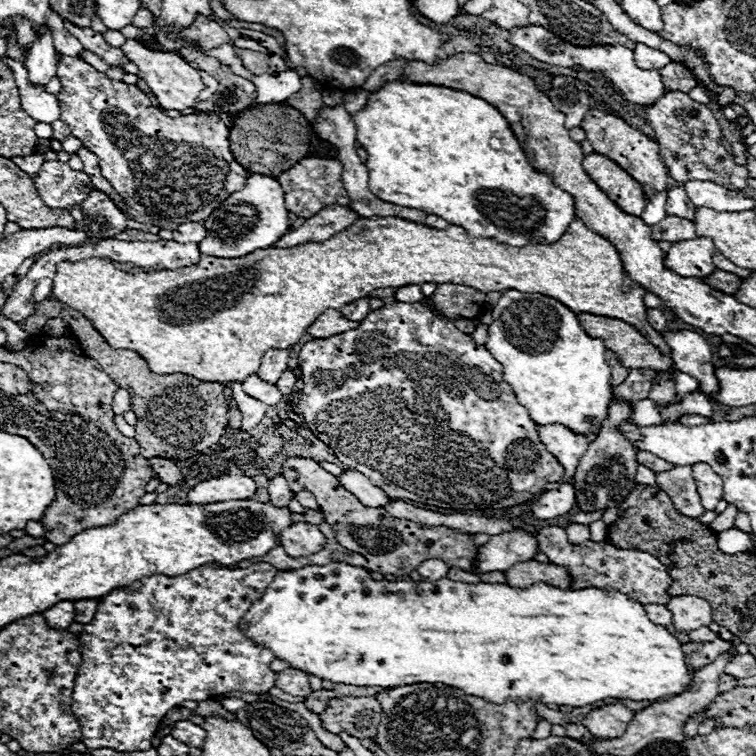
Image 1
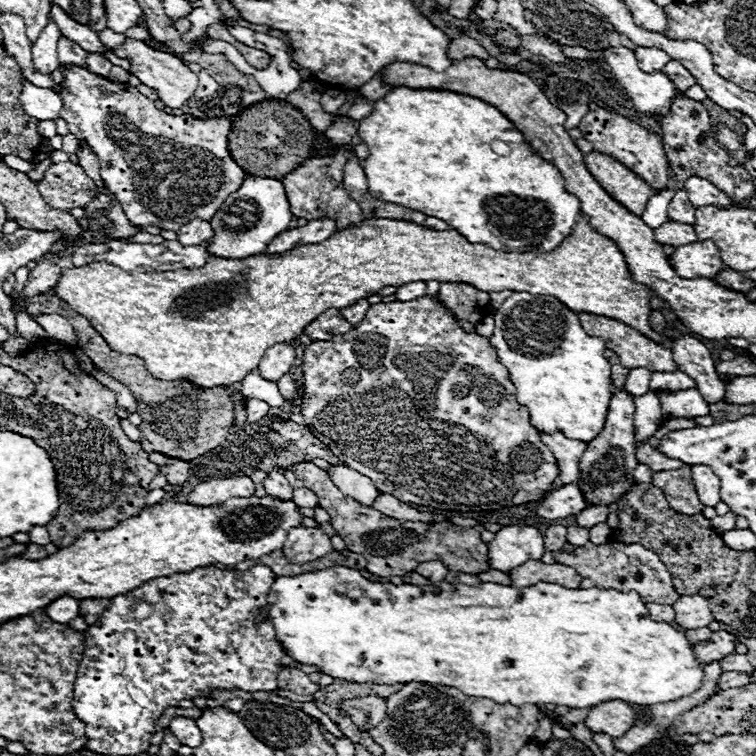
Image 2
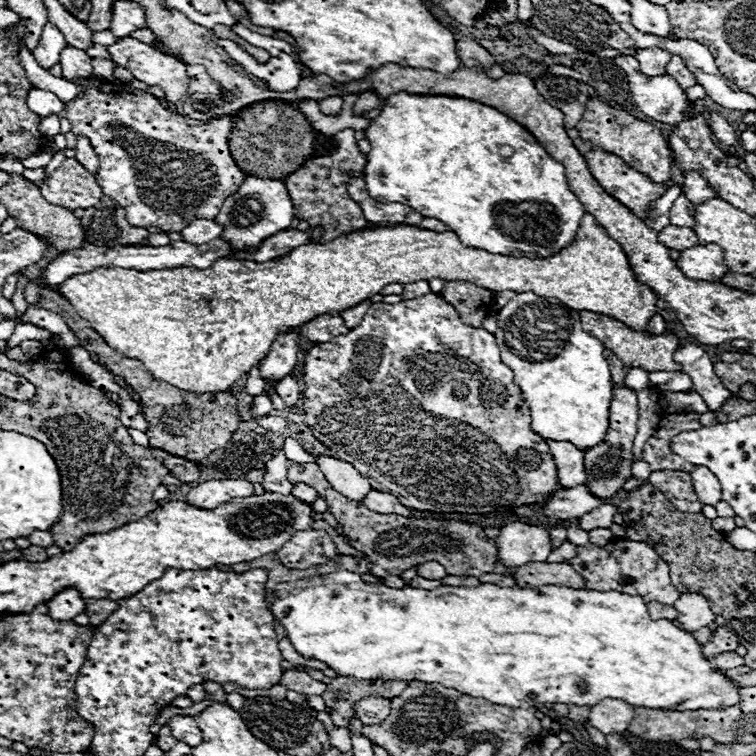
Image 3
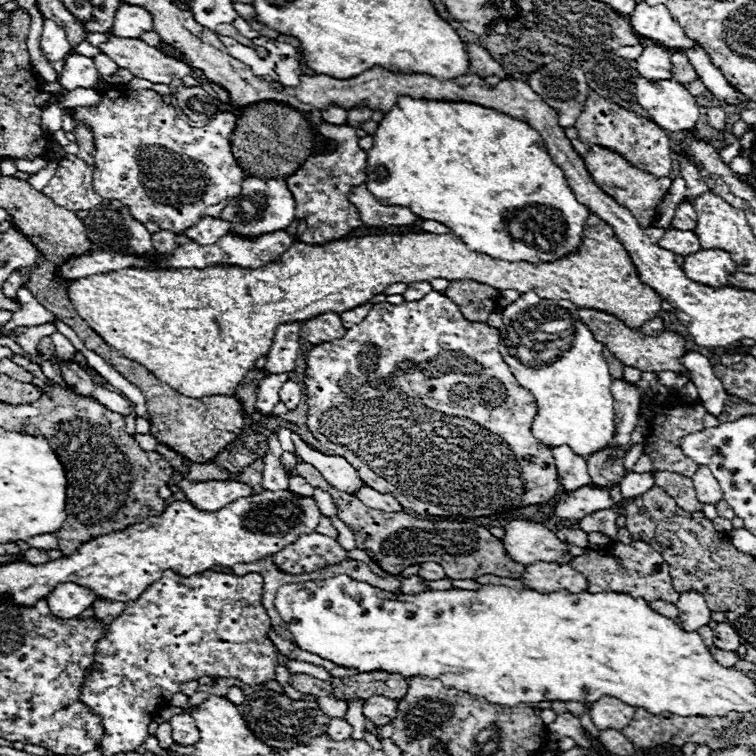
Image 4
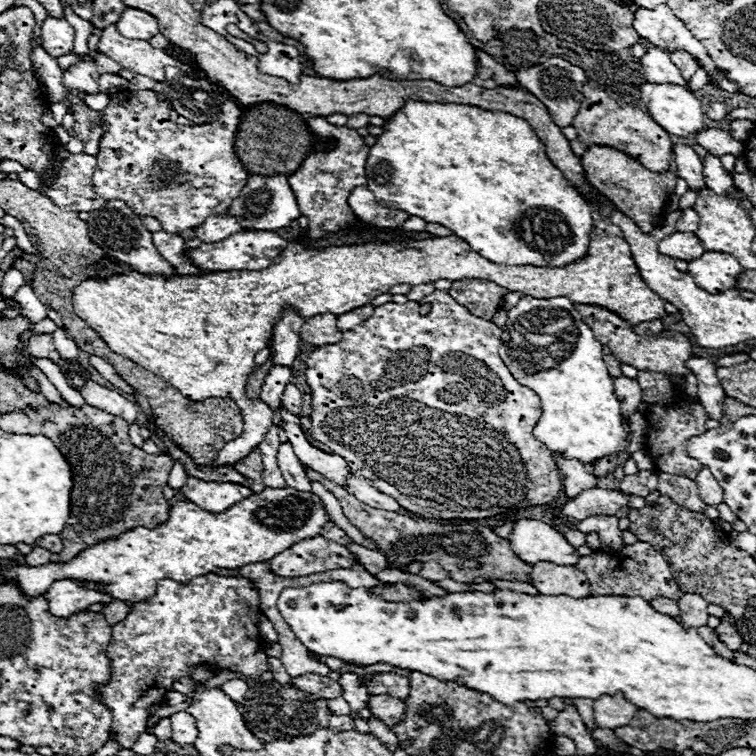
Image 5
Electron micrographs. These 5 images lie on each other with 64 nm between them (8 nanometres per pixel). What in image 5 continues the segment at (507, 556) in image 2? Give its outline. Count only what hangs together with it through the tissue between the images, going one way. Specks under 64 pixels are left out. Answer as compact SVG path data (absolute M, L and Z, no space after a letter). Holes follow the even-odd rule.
M518 520L514 522L512 534L508 536L512 552L528 564L556 562L560 566L574 566L580 554L566 542L566 538L552 526L540 520Z

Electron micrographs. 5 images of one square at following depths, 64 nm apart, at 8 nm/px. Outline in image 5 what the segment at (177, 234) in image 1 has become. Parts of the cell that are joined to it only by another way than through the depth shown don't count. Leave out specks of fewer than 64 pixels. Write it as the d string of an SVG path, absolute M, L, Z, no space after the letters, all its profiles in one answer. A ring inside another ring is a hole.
M210 216L198 228L194 228L194 234L198 240L202 240L206 244L214 244L240 230L242 230L242 226L232 216Z

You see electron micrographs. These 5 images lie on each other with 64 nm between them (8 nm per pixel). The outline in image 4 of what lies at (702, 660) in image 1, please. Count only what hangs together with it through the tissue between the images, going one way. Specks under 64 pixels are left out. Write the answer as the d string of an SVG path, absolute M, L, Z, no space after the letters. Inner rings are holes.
M720 622L714 628L714 646L722 648L722 650L734 650L736 652L740 646L740 636L736 634L736 630L730 624Z

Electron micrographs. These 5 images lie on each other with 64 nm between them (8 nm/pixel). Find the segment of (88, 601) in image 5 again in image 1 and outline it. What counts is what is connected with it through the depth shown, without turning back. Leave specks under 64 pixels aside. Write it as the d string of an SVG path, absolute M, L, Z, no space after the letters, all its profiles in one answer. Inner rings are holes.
M58 602L54 608L42 614L50 628L66 630L74 622L74 604L72 602Z

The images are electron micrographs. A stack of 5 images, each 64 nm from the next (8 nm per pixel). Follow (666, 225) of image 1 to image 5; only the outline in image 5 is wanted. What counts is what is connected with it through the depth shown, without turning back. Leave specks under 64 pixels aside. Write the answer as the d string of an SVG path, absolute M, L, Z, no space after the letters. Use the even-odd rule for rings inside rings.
M674 232L658 242L658 250L662 254L668 254L672 258L680 258L686 262L702 256L702 252L704 252L702 242L696 238L694 232Z

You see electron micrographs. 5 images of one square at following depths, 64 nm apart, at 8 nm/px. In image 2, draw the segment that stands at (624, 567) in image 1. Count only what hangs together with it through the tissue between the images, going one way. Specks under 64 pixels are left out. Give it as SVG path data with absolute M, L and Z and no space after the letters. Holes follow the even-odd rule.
M550 526L546 532L544 532L544 550L546 552L552 552L556 562L558 564L566 564L570 568L574 568L580 576L582 576L582 584L580 588L584 586L596 586L596 588L604 588L604 590L620 590L620 592L638 592L642 602L656 602L656 604L674 604L674 600L678 600L678 592L674 590L672 586L672 576L670 572L666 570L666 566L660 562L660 558L652 552L652 550L646 550L644 546L640 544L618 544L618 542L608 542L608 544L592 544L592 542L586 542L584 546L578 546L576 552L564 552L564 544L566 542L566 526Z

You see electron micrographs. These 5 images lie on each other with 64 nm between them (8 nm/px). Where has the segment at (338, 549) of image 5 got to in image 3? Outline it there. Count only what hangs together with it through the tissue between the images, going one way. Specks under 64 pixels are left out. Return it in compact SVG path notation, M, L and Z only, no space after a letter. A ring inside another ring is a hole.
M302 530L294 532L294 536L278 552L278 558L288 568L310 568L314 564L324 564L336 554L336 546L328 532Z

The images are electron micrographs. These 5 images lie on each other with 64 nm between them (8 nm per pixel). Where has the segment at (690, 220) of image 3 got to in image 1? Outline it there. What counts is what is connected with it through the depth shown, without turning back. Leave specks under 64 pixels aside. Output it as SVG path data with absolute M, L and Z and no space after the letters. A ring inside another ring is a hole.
M682 186L668 188L668 198L666 198L666 214L680 216L686 220L694 220L694 204L690 204L690 198L686 196Z

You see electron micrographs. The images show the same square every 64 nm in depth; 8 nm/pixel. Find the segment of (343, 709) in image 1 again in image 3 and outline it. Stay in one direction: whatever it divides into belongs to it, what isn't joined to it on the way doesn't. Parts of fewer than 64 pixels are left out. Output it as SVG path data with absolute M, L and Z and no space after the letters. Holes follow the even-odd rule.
M366 696L354 704L354 714L364 726L380 724L386 720L386 716L390 716L390 700L380 696Z

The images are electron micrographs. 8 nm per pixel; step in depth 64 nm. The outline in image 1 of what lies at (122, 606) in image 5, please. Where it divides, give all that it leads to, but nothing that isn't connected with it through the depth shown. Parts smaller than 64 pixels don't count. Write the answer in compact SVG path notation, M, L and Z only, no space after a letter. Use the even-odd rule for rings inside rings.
M76 600L74 602L74 610L76 610L74 620L80 624L88 624L94 618L96 608L98 608L98 600Z

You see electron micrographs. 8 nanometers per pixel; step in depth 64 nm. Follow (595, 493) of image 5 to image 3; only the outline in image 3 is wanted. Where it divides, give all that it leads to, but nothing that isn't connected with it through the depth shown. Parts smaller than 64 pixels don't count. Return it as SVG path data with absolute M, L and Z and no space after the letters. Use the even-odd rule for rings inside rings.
M578 486L578 488L562 488L558 492L552 494L552 498L546 502L544 506L544 514L546 516L554 516L560 520L568 520L568 518L580 518L586 512L602 506L604 502L596 496L592 496L586 486Z

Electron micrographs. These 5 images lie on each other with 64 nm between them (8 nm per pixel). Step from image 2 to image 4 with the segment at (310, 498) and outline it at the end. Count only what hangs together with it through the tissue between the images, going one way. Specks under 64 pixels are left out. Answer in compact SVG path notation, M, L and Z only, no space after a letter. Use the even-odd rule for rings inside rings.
M290 476L290 490L296 492L298 496L312 496L314 494L314 488L304 478L292 478L292 476Z

